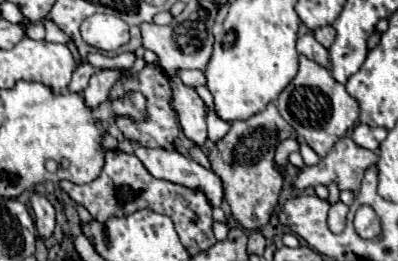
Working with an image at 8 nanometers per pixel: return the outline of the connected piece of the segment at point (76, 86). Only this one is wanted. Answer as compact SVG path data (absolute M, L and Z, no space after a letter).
M80 63L78 69L72 75L72 81L68 85L68 91L70 93L84 93L84 89L88 87L88 81L90 81L92 73L94 73L94 67L90 63Z

